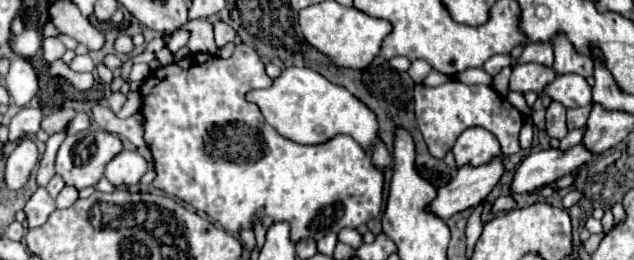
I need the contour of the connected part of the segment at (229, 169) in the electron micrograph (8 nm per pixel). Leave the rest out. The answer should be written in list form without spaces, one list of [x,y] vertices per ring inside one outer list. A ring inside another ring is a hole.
[[[237,44],[229,60],[199,52],[153,70],[139,88],[145,144],[153,154],[157,172],[153,186],[171,198],[191,204],[197,212],[207,212],[207,216],[231,234],[245,228],[251,230],[255,220],[263,222],[265,228],[277,222],[289,222],[293,244],[307,238],[317,242],[329,232],[339,234],[343,228],[357,228],[373,220],[381,212],[383,174],[373,168],[371,156],[345,134],[317,146],[303,146],[283,138],[245,96],[249,90],[269,88],[269,84],[273,80],[267,76],[263,60],[245,44]]]

